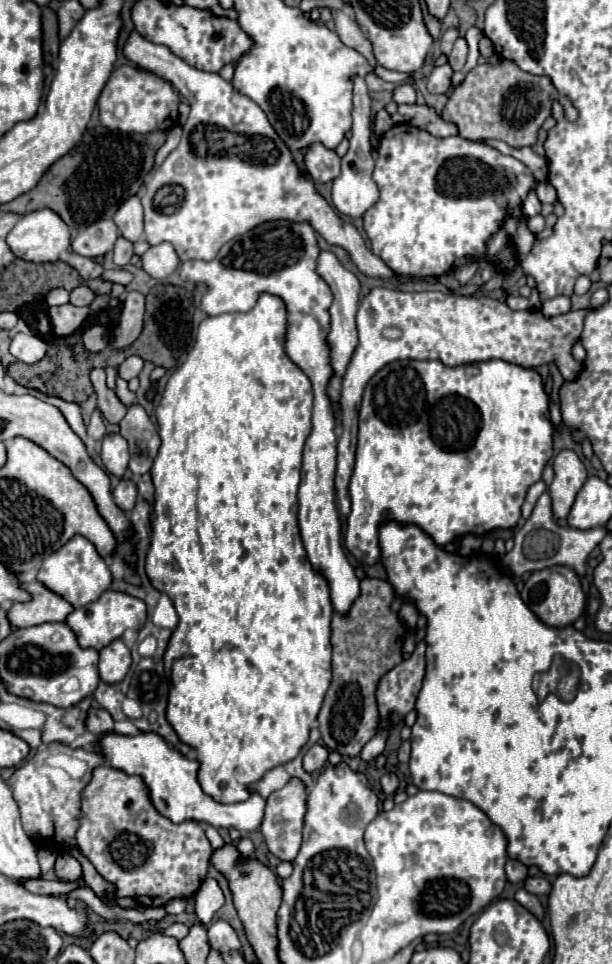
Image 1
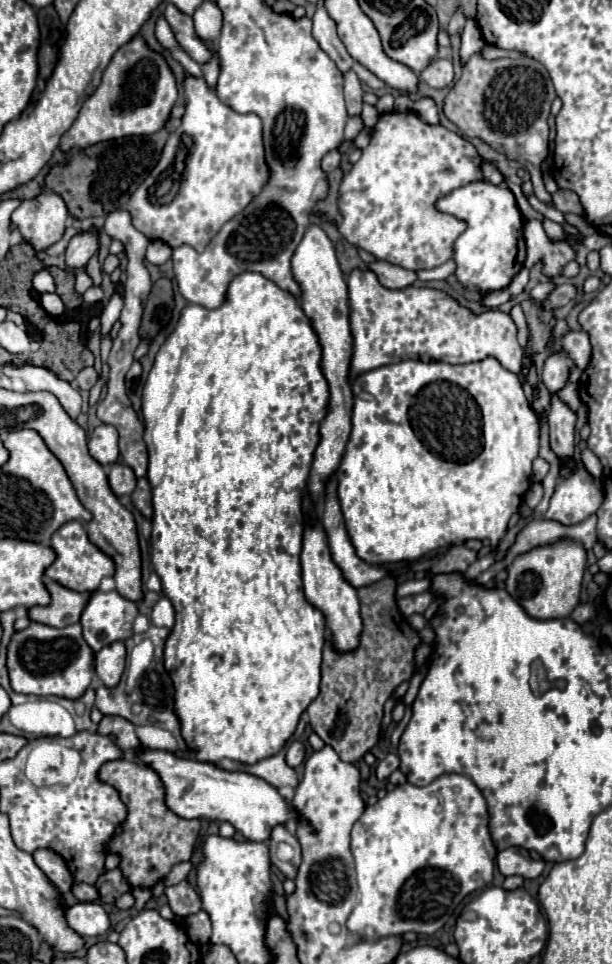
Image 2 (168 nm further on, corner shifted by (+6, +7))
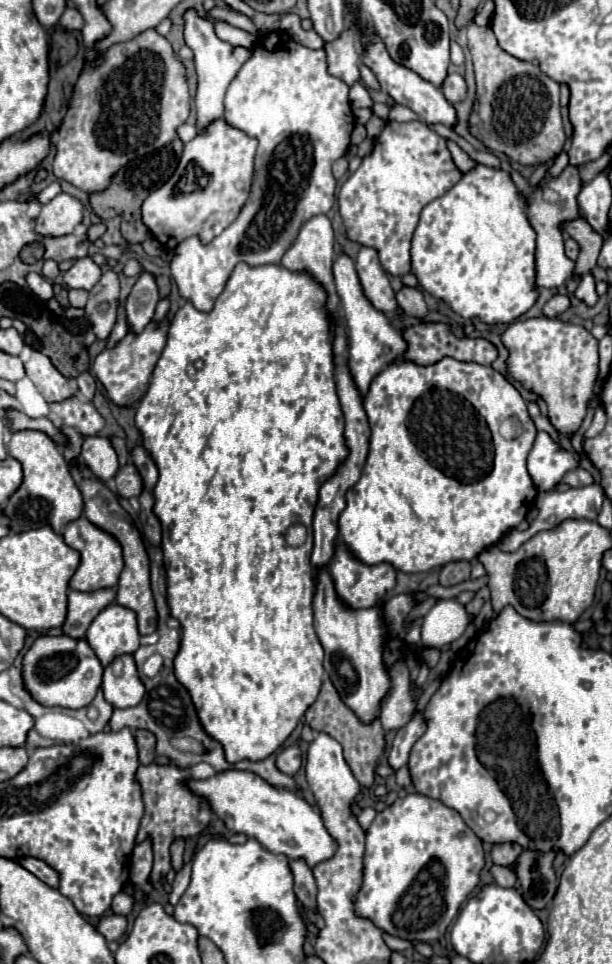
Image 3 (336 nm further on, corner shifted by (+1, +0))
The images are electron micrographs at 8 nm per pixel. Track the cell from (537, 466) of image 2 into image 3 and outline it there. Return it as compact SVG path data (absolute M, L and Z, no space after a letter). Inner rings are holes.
M538 432L534 448L528 456L528 472L536 488L540 492L552 490L572 468L578 468L572 454L562 450L546 432Z

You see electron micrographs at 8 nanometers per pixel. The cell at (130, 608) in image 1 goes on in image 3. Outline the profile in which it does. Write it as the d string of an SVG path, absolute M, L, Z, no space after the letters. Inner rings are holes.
M110 604L94 618L86 632L86 640L94 648L102 666L108 666L120 654L134 654L140 646L134 610Z

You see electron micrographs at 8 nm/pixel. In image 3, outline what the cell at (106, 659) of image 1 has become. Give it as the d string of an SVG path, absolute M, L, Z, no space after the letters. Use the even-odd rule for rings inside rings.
M122 654L122 674L116 676L112 666L104 668L104 680L102 680L102 690L106 702L110 702L116 708L128 708L136 706L142 696L144 696L144 686L138 678L138 670L134 664L134 658L130 654Z

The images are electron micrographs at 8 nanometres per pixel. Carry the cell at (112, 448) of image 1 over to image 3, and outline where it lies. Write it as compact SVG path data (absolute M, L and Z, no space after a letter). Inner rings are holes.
M104 436L86 438L82 444L80 458L84 460L86 468L90 468L90 472L96 478L100 478L102 482L108 482L110 478L114 478L114 474L118 470L116 450L114 450L112 442Z

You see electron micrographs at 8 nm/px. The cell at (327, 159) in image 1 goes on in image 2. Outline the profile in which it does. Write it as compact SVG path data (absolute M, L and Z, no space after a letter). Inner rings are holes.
M329 151L329 153L325 155L325 159L323 159L323 171L325 171L325 173L331 173L331 171L335 171L339 165L341 165L341 153L339 153L339 151Z

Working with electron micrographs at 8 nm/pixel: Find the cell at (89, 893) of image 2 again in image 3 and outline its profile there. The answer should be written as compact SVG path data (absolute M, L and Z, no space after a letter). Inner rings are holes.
M120 892L120 894L114 896L114 900L112 900L112 904L110 904L110 910L112 910L114 914L126 916L126 914L132 910L132 906L134 906L134 898L128 896L128 894L124 894L124 892Z

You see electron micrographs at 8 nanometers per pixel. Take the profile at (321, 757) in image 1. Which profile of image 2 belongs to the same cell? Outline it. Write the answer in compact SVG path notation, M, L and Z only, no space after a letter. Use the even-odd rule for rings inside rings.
M293 741L293 743L289 745L289 749L287 749L287 755L285 755L287 765L289 765L289 767L297 767L297 765L303 763L303 759L305 759L305 747L303 747L303 743Z

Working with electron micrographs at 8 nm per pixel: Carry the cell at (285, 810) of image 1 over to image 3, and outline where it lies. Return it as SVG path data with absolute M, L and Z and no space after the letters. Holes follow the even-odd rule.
M302 858L298 860L290 860L290 870L294 876L294 894L296 898L308 906L308 908L316 908L316 880L312 876L312 870L306 862L302 862Z

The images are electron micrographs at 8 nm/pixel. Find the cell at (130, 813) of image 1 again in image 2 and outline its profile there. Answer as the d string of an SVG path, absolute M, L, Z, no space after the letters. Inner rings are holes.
M117 759L107 761L99 777L119 791L121 801L129 809L125 823L117 827L117 835L109 841L107 851L121 855L119 867L131 887L153 887L159 879L167 877L175 863L191 859L199 835L199 819L183 819L165 805L165 787L151 767L141 761Z

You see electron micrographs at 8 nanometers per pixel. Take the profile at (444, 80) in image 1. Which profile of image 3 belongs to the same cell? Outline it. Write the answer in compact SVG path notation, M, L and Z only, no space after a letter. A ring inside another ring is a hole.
M448 74L446 82L440 86L440 90L442 90L444 98L454 104L454 102L460 102L464 98L466 82L464 82L464 78L460 74Z

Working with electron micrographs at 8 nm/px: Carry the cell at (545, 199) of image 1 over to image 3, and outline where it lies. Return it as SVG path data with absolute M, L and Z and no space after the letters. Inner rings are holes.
M566 166L566 170L550 180L546 184L550 190L554 190L558 194L558 202L546 202L542 198L542 188L536 188L532 198L530 198L530 204L528 204L528 216L530 216L530 224L532 228L536 230L538 234L538 240L536 240L536 284L538 286L544 286L544 288L558 288L562 284L566 284L572 274L574 274L574 262L564 254L564 240L562 240L562 234L560 234L560 224L564 220L574 220L578 218L578 204L576 204L576 196L580 192L580 176L578 176L578 168L576 166Z

